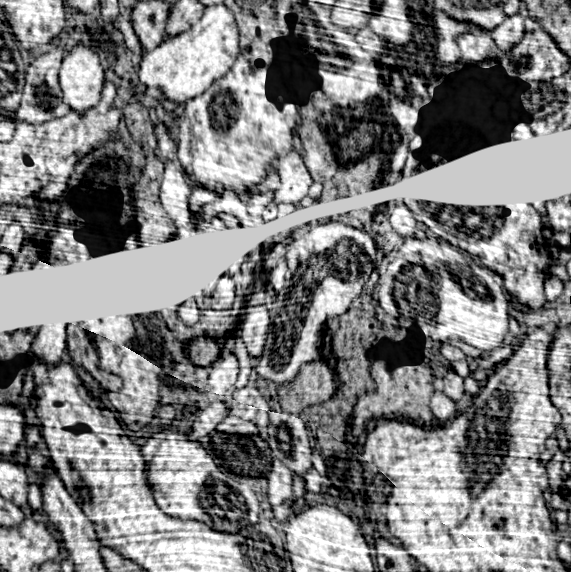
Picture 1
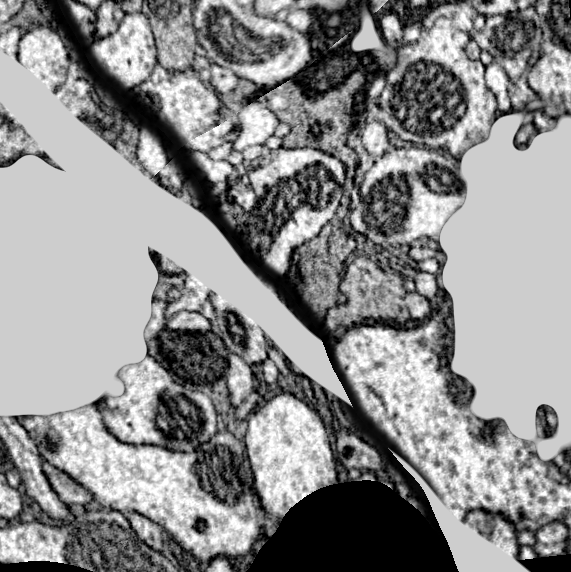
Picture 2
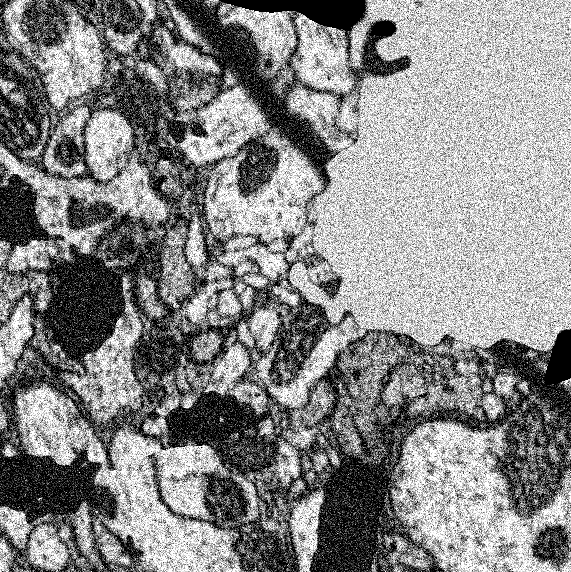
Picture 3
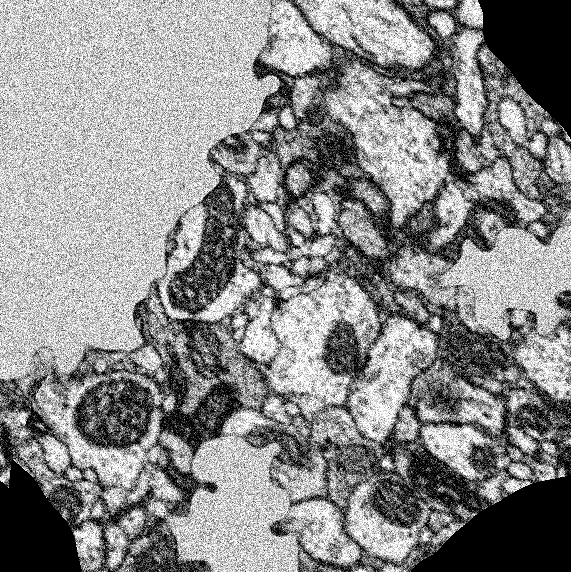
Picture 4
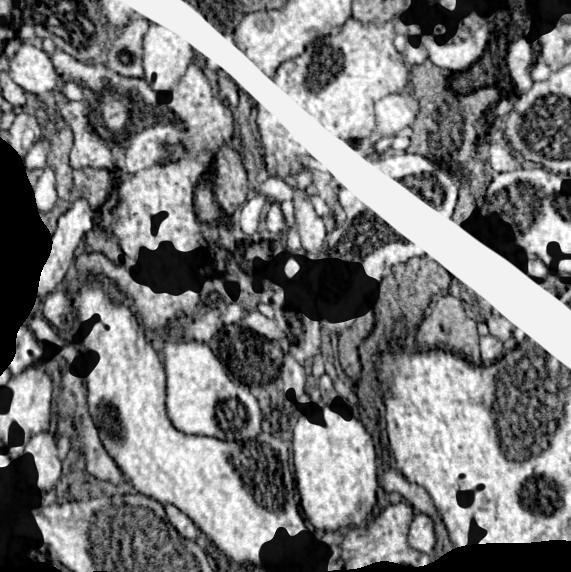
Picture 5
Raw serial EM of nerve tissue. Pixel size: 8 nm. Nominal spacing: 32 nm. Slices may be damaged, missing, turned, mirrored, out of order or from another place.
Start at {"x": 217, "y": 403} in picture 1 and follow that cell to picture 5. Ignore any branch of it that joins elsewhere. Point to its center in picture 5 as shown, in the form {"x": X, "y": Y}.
{"x": 202, "y": 330}

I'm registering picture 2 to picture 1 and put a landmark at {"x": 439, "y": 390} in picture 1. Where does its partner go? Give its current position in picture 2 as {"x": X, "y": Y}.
{"x": 411, "y": 293}

